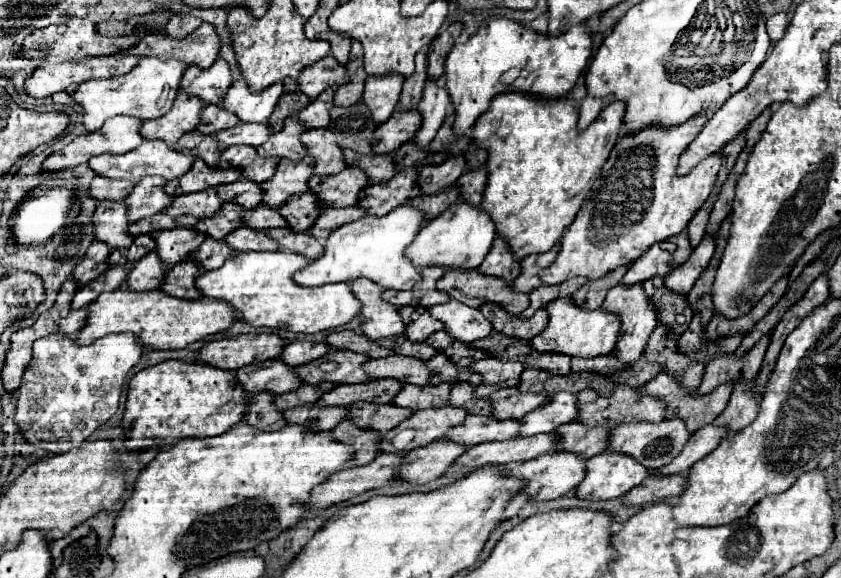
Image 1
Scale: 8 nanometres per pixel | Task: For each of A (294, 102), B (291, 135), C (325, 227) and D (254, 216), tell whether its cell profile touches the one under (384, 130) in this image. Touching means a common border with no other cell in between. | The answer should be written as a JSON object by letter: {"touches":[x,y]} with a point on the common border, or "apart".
{"A":"apart","B":"apart","C":"apart","D":"apart"}

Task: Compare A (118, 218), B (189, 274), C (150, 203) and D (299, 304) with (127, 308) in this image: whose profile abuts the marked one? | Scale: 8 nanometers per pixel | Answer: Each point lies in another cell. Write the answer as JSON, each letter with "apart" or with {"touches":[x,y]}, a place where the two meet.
{"A":"apart","B":{"touches":[177,297]},"C":"apart","D":{"touches":[223,301]}}

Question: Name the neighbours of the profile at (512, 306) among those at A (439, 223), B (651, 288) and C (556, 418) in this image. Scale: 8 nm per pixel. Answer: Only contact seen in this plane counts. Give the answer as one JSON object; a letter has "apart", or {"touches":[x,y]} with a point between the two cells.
{"A":{"touches":[460,269]},"B":"apart","C":"apart"}

